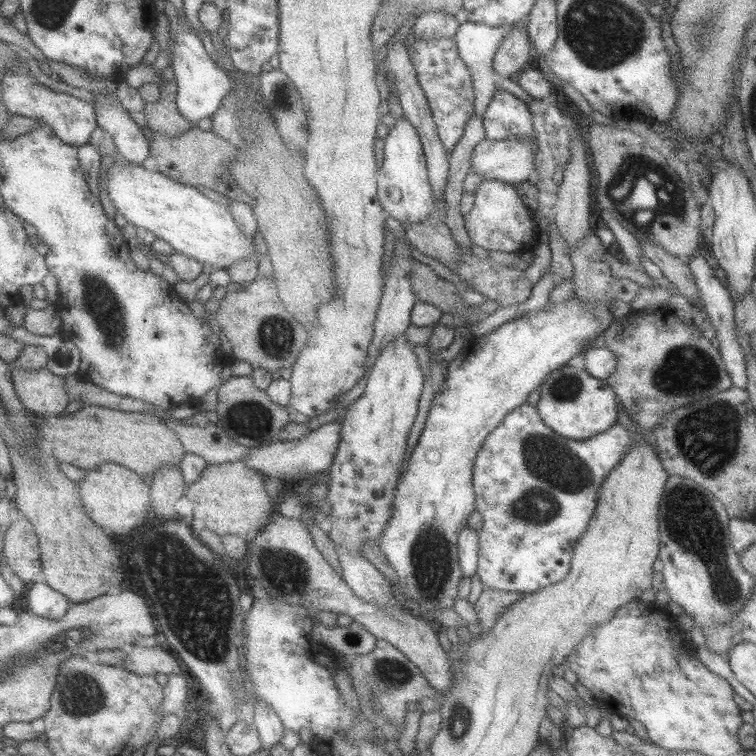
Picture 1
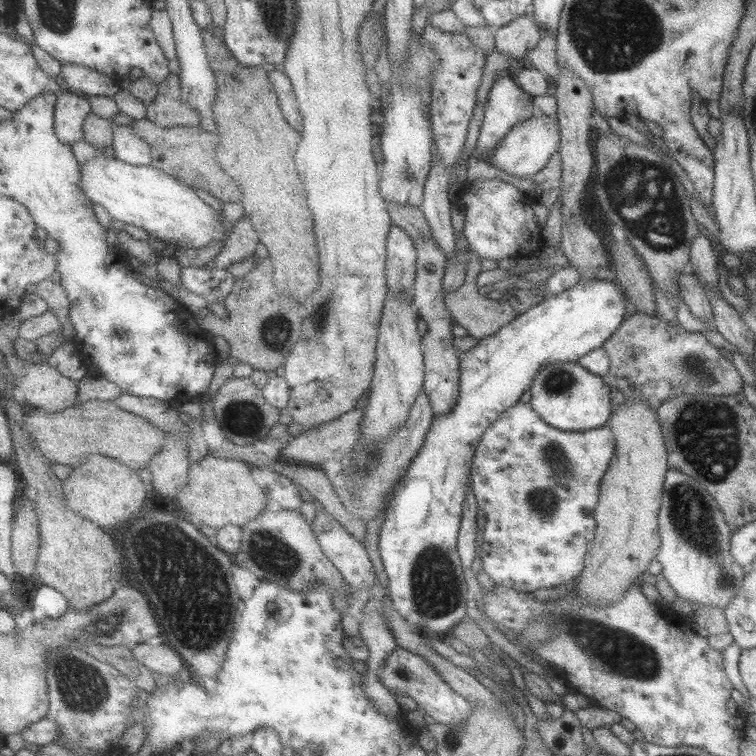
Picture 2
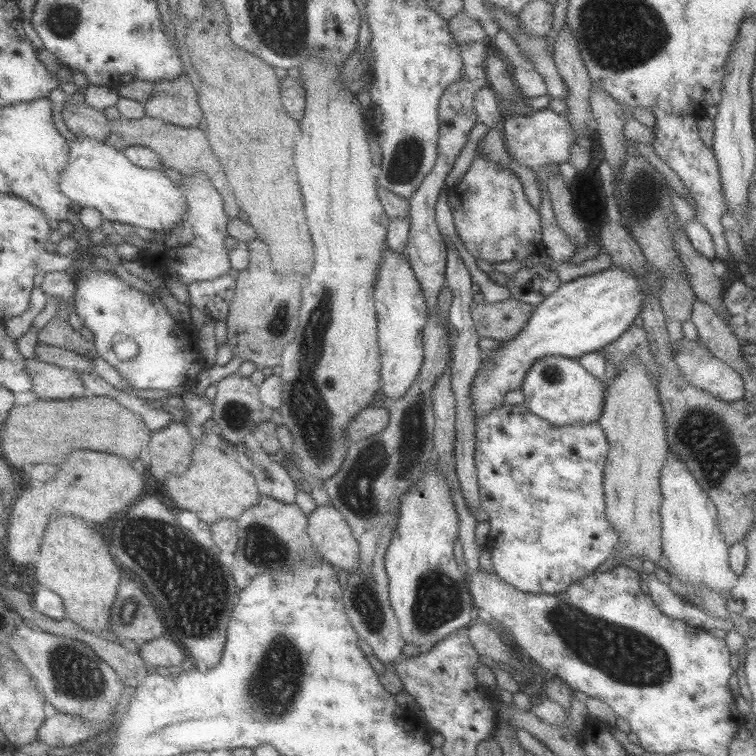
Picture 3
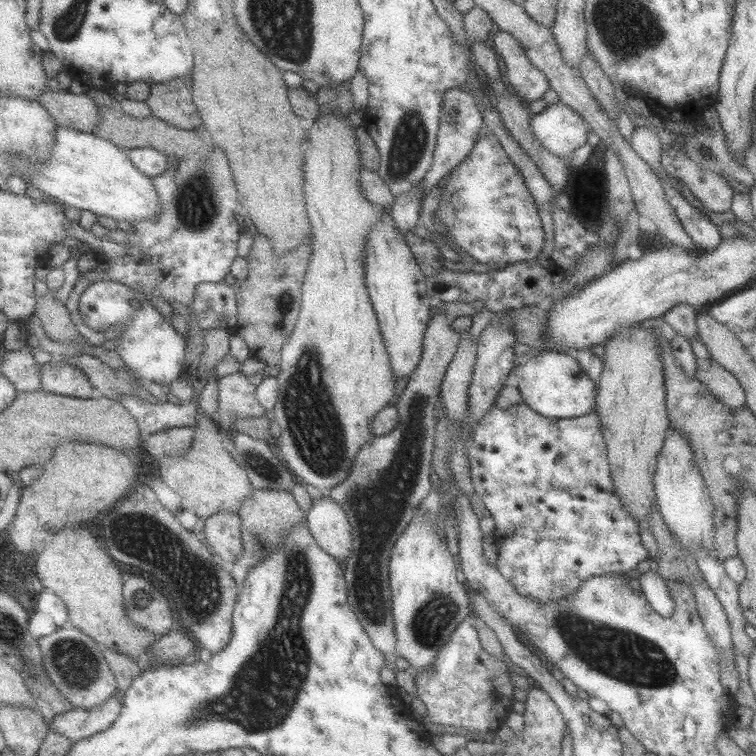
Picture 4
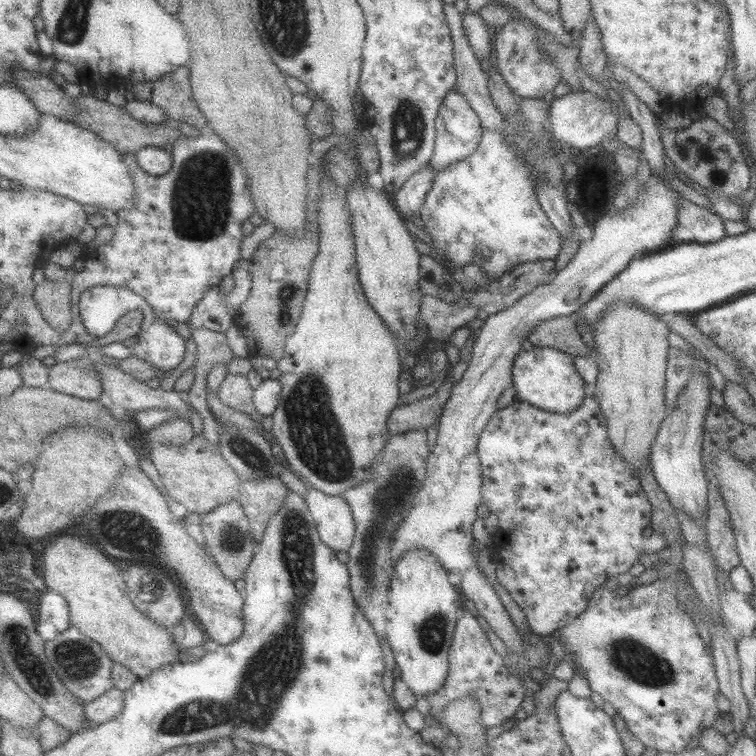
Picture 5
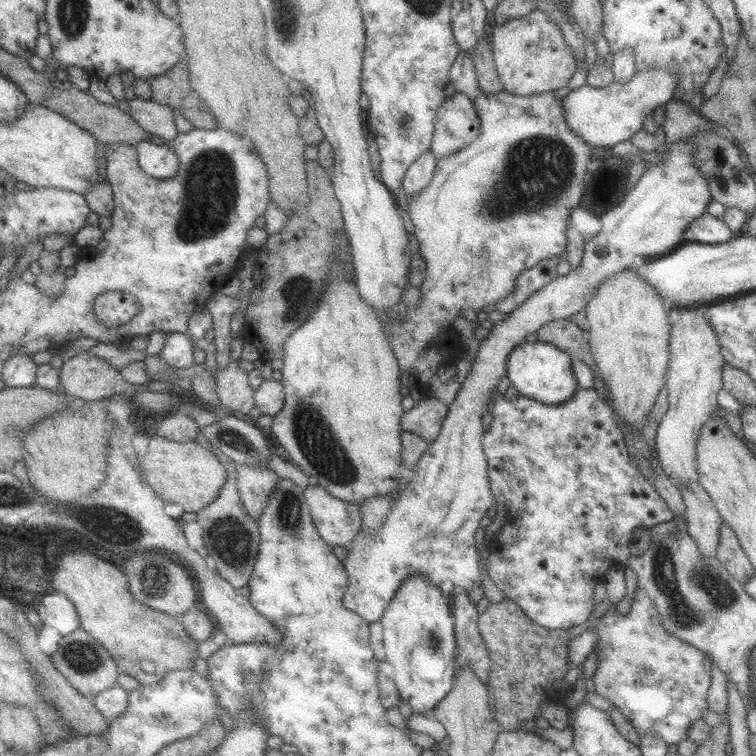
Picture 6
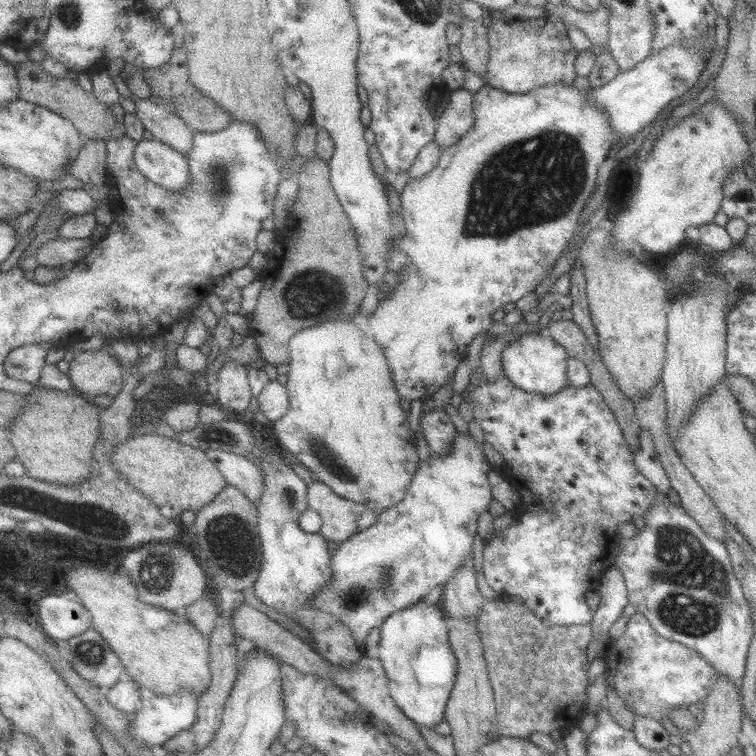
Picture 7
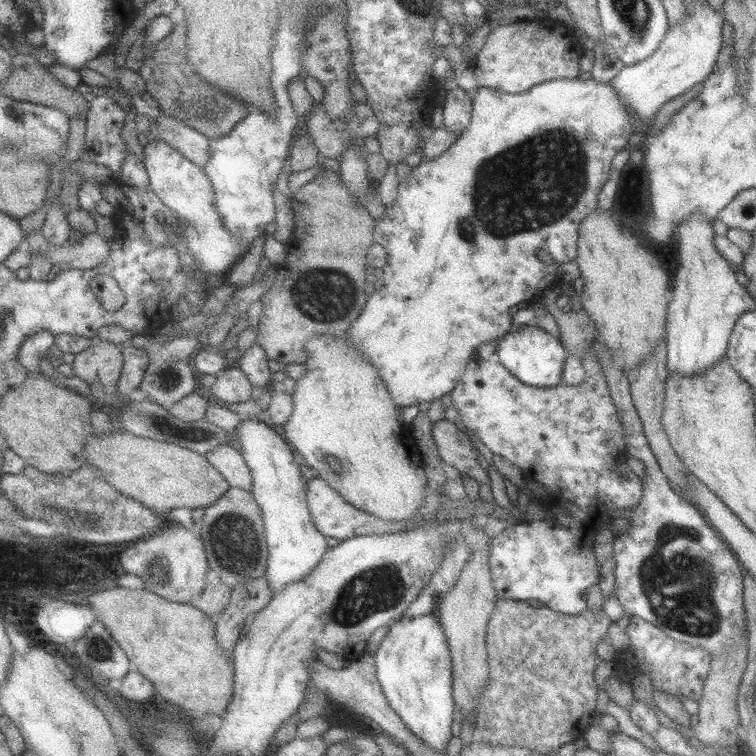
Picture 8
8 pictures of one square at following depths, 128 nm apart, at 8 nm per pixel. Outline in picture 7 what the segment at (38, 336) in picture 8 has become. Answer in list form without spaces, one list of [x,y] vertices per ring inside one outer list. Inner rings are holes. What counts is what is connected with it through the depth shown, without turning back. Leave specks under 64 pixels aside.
[[[43,342],[15,349],[5,362],[7,375],[39,385],[47,364],[47,354],[54,345],[57,344]]]

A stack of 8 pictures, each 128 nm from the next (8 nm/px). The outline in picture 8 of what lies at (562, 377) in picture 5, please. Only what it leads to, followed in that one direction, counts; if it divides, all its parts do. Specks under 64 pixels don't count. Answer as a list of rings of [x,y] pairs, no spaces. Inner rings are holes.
[[[533,323],[511,330],[498,342],[495,351],[495,358],[519,378],[519,382],[539,388],[551,388],[561,382],[566,357],[567,352],[559,338]]]

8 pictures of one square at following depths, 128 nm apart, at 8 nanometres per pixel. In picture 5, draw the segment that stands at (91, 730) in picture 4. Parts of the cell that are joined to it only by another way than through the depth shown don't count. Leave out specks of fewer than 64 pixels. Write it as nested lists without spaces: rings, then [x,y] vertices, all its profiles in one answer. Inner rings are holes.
[[[111,688],[105,695],[85,705],[89,728],[97,727],[124,714],[125,694],[119,688]]]

